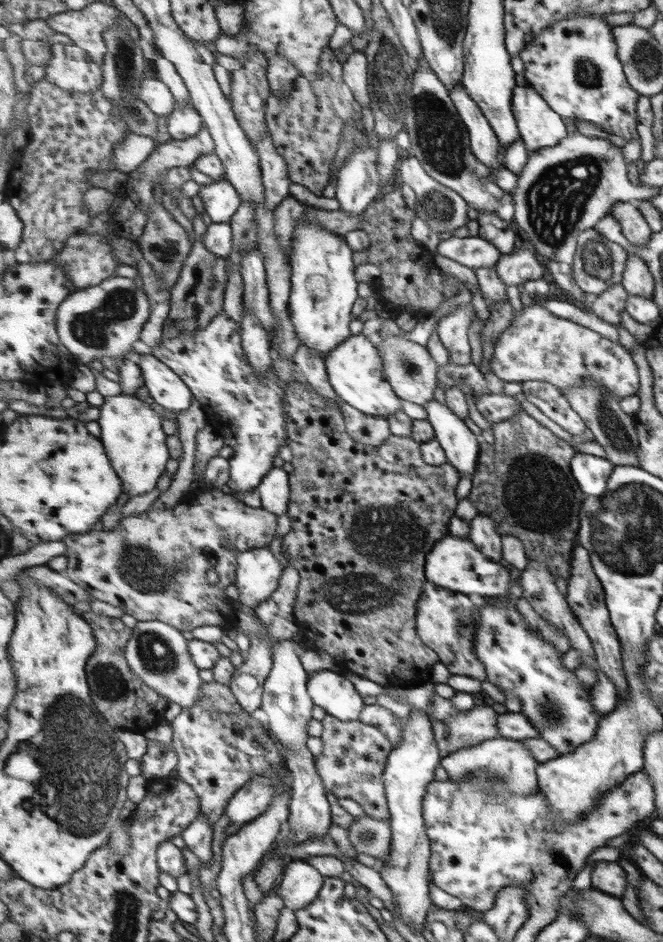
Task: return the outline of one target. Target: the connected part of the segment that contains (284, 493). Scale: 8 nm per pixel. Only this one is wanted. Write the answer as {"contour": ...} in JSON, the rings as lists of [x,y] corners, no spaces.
{"contour":[[[273,468],[257,488],[262,500],[262,508],[278,517],[287,516],[291,507],[291,486],[289,472],[283,468]]]}

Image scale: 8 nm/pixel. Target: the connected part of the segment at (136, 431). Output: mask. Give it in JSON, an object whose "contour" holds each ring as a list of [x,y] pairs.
{"contour":[[[120,394],[119,396],[105,397],[105,403],[100,406],[100,416],[98,423],[102,428],[100,439],[106,448],[107,455],[111,462],[115,462],[115,470],[123,476],[123,486],[130,496],[147,494],[158,487],[159,479],[167,471],[167,464],[171,460],[168,435],[163,432],[163,419],[147,402],[139,400],[135,395]]]}

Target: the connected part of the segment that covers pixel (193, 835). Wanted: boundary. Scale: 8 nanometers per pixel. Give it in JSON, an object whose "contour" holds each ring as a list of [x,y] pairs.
{"contour":[[[204,812],[200,813],[199,818],[181,836],[186,846],[203,861],[203,866],[207,867],[214,861],[214,827]]]}

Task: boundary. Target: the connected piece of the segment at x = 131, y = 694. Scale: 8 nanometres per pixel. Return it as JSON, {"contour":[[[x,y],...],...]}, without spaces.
{"contour":[[[87,610],[82,614],[91,626],[98,645],[94,656],[87,663],[86,671],[90,681],[91,696],[111,727],[117,730],[127,730],[136,734],[145,734],[157,727],[165,718],[170,700],[154,688],[144,684],[131,670],[125,657],[125,650],[134,629],[127,626],[120,618],[97,615]]]}

